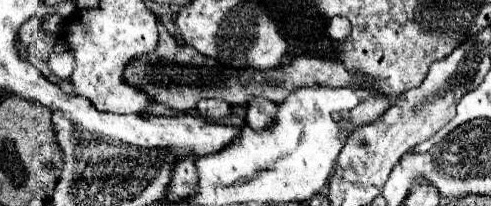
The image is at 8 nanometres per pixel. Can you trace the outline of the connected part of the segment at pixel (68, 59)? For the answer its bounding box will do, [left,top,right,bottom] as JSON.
[48,53,76,79]

